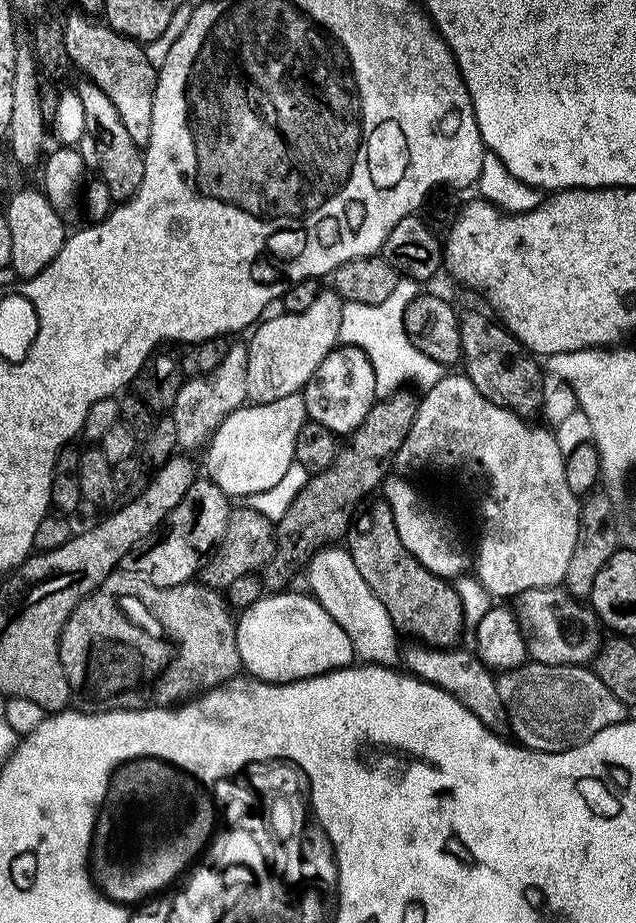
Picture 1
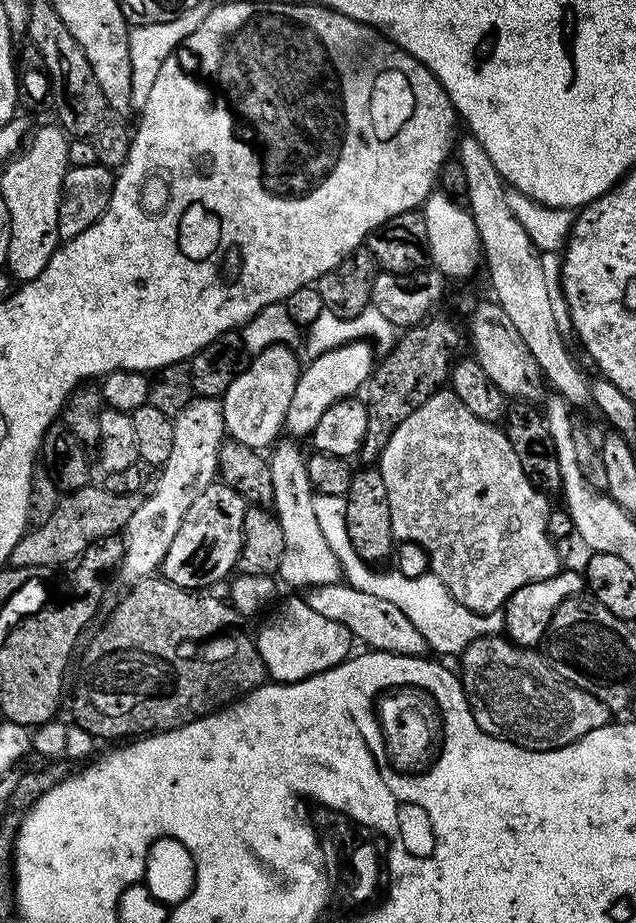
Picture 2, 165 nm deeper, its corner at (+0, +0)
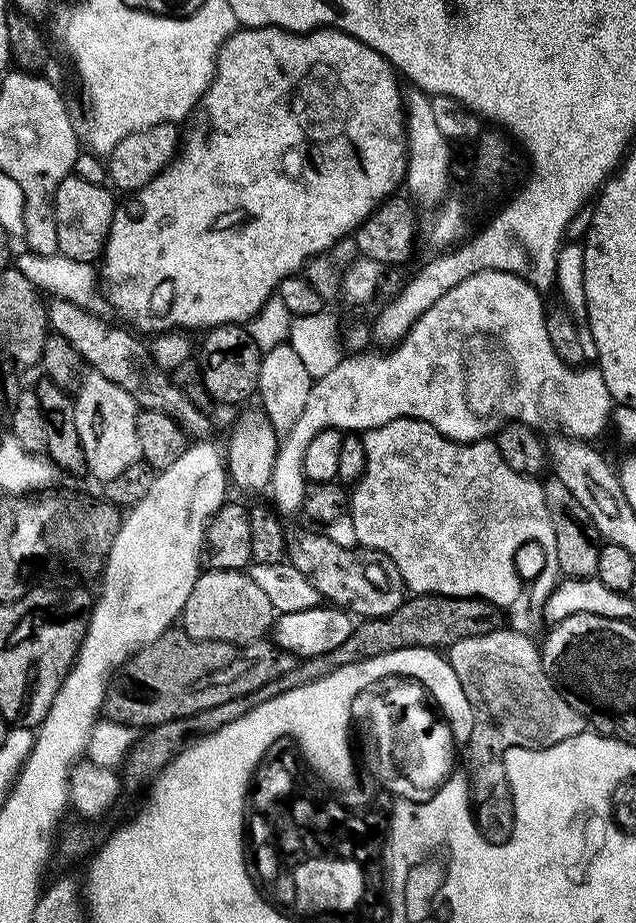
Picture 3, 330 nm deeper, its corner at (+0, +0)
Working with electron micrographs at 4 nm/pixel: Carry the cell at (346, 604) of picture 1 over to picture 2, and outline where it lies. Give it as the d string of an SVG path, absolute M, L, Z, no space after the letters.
M281 441L269 455L272 486L272 510L282 526L283 554L278 576L286 583L300 588L313 588L341 581L342 568L331 550L314 513L314 489L309 480L305 453L293 441Z

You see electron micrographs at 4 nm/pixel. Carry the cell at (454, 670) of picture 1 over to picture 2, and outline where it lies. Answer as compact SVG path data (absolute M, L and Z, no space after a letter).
M345 582L313 587L304 598L312 610L339 625L346 626L352 636L369 649L397 656L422 656L427 653L426 640L396 605L389 600L361 592Z

